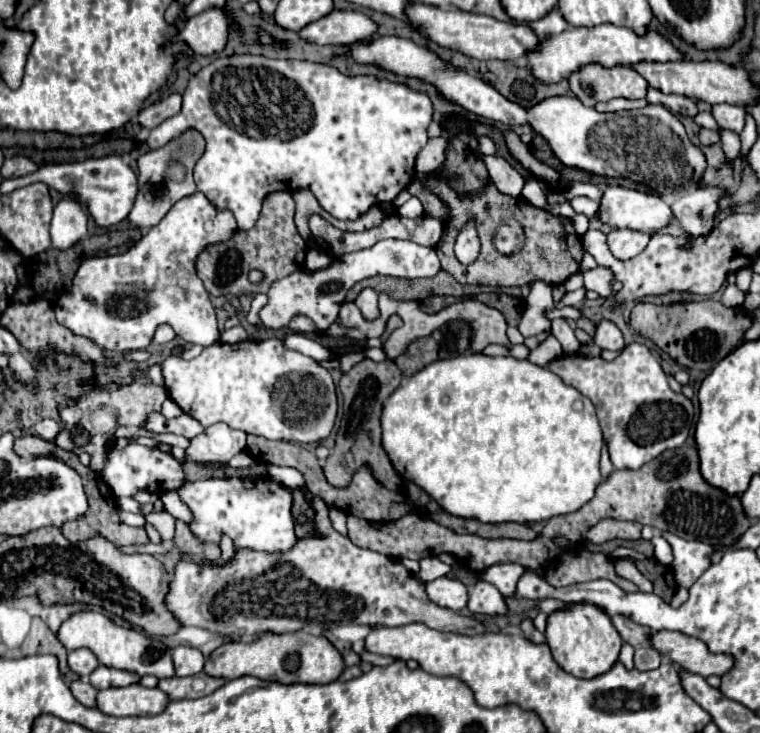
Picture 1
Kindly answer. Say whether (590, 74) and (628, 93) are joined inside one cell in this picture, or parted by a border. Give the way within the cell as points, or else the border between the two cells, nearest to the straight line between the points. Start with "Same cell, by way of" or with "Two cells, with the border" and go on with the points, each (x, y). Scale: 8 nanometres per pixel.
Same cell, by way of (609, 82)

